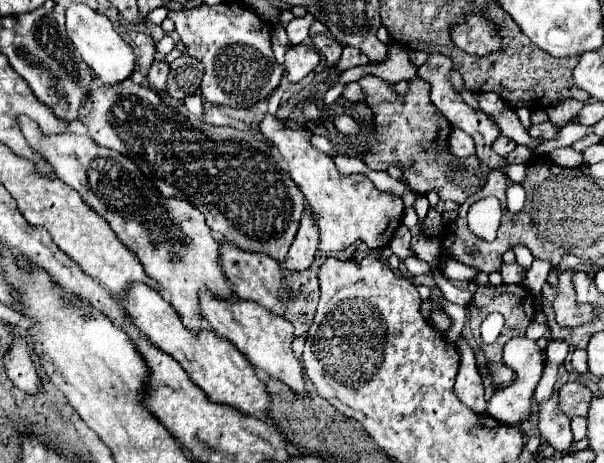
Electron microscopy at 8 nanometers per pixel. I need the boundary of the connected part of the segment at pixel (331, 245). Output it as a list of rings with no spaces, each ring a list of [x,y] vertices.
[[[267,116],[261,122],[261,132],[269,142],[277,144],[287,162],[293,182],[299,188],[303,186],[301,192],[305,194],[307,204],[311,206],[321,230],[319,250],[339,252],[357,240],[363,240],[370,250],[377,250],[389,244],[391,236],[401,224],[401,216],[405,210],[401,198],[391,196],[387,192],[379,192],[365,174],[339,174],[333,164],[333,158],[315,150],[307,142],[311,130],[305,124],[299,124],[293,119],[281,120],[275,116]]]

